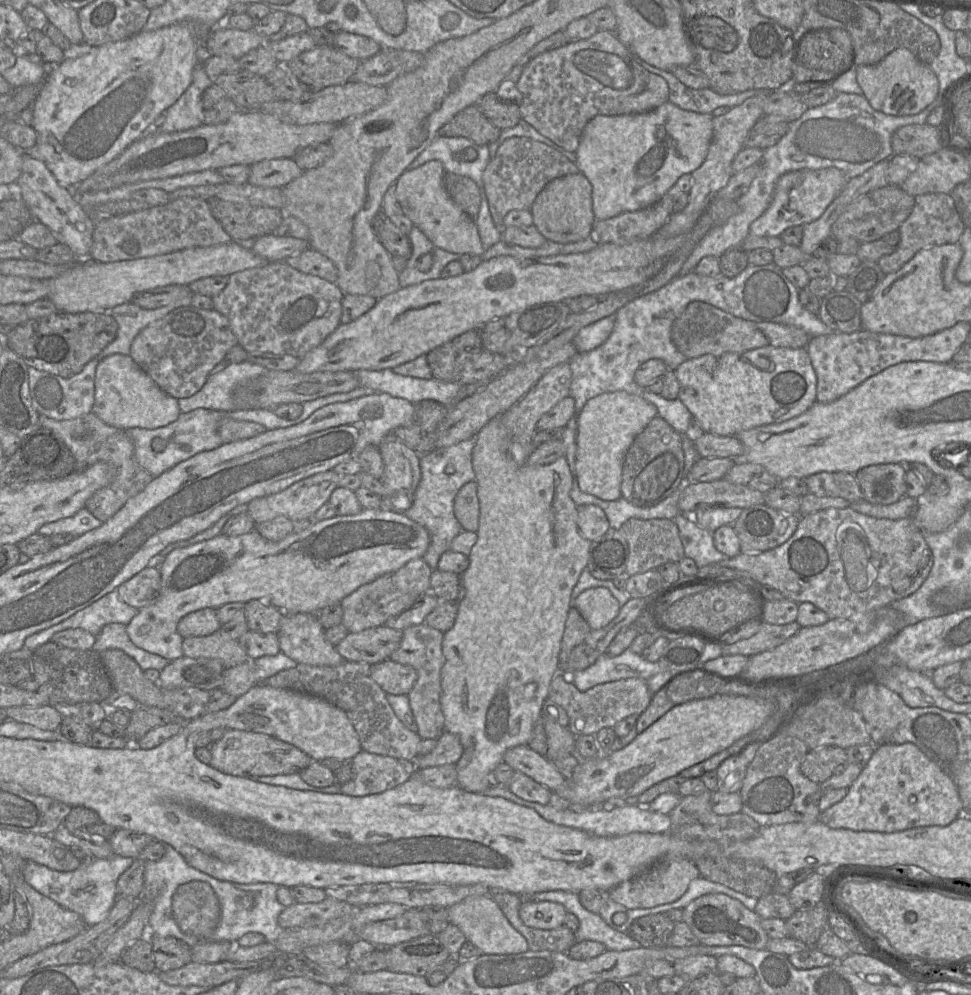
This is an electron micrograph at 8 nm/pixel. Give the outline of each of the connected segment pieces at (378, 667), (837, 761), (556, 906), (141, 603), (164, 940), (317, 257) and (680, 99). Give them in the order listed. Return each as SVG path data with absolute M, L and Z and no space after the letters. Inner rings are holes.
M387 659L371 665L371 677L387 694L408 695L417 681L418 673L410 665Z
M824 746L810 750L800 765L801 773L809 780L822 784L836 773L839 766L848 763L846 749L838 746Z
M523 899L519 909L522 922L531 928L552 930L564 925L567 910L560 903Z
M146 567L130 579L122 582L117 591L121 600L129 606L141 609L153 604L160 591L159 567Z
M153 936L150 939L155 971L178 969L191 961L190 946L174 937Z
M310 247L298 254L291 255L283 262L303 273L318 276L329 282L336 282L336 266L325 255Z
M637 57L637 61L649 72L664 78L669 87L669 99L677 107L700 114L712 114L718 107L729 107L740 105L746 99L765 95L766 97L774 90L752 89L744 92L721 95L710 88L692 89L681 83L670 71L658 69Z

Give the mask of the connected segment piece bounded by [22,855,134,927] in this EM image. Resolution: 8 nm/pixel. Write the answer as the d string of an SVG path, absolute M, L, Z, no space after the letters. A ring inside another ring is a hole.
M114 855L107 859L83 861L83 864L73 871L56 871L39 863L26 861L22 874L25 881L37 892L63 908L76 912L87 927L92 927L107 917L117 899L117 881L133 861L133 858Z

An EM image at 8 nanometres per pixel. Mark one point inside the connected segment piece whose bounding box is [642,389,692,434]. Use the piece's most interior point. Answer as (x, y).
(674, 411)

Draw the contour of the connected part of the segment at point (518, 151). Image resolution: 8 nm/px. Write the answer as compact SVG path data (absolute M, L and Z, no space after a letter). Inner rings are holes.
M511 137L498 148L483 173L484 188L491 217L503 228L504 217L511 210L530 210L536 196L551 180L580 172L577 165L550 146L529 137Z

